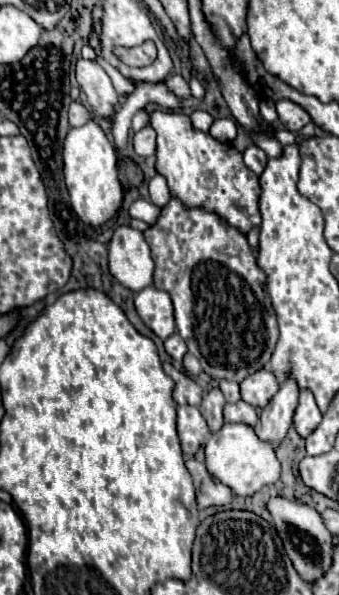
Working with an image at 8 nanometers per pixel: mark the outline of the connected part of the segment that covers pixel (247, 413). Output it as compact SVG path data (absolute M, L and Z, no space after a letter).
M239 400L235 404L225 404L223 414L225 414L225 422L239 422L239 424L247 424L251 428L255 428L255 424L259 422L255 408L243 400Z

